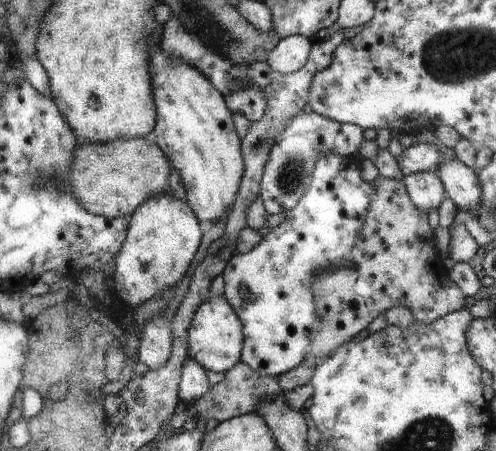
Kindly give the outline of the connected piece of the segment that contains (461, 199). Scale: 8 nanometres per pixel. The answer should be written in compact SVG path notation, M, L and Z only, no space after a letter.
M446 152L437 175L446 185L447 195L458 210L472 212L480 202L480 182L472 168L466 166L452 152Z

